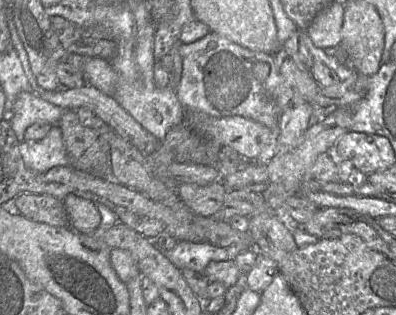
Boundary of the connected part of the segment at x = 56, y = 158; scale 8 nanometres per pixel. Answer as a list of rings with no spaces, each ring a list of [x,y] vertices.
[[[52,126],[41,140],[19,142],[19,152],[25,166],[37,173],[47,172],[56,166],[70,166],[70,159],[58,126]]]

